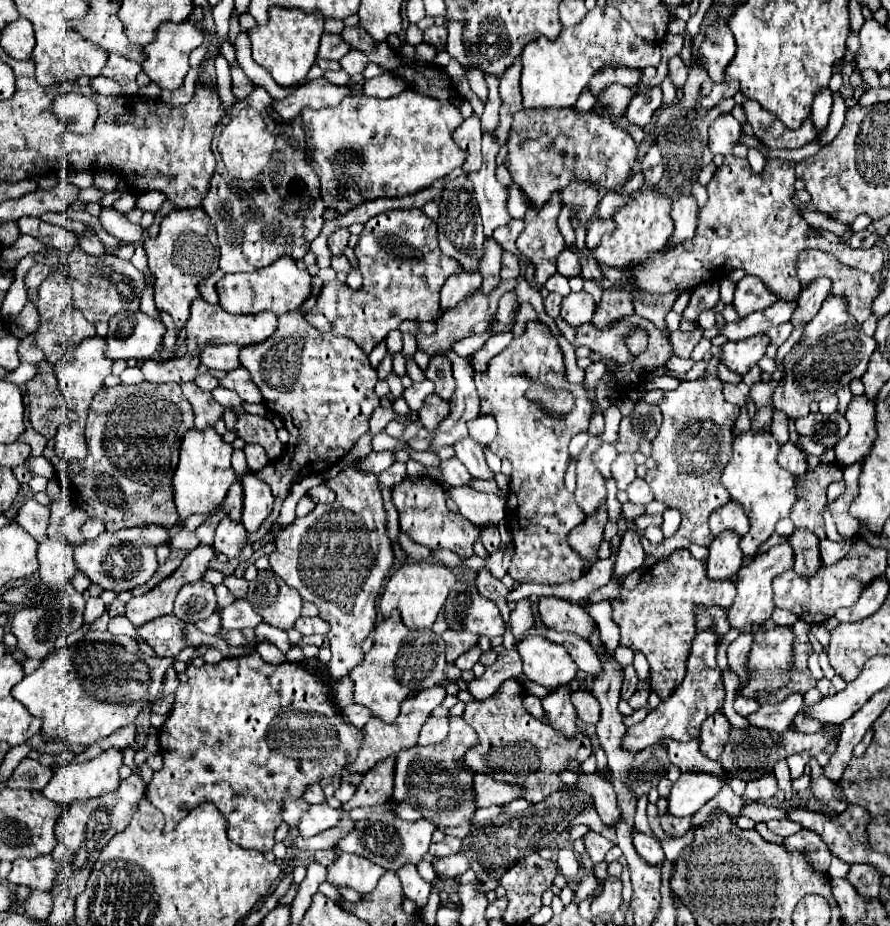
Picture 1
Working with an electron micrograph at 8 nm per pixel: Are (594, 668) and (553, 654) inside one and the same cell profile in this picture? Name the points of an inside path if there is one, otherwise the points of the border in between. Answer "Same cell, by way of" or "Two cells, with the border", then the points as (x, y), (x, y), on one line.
Two cells, with the border (544, 635), (552, 643), (565, 647), (579, 670)

